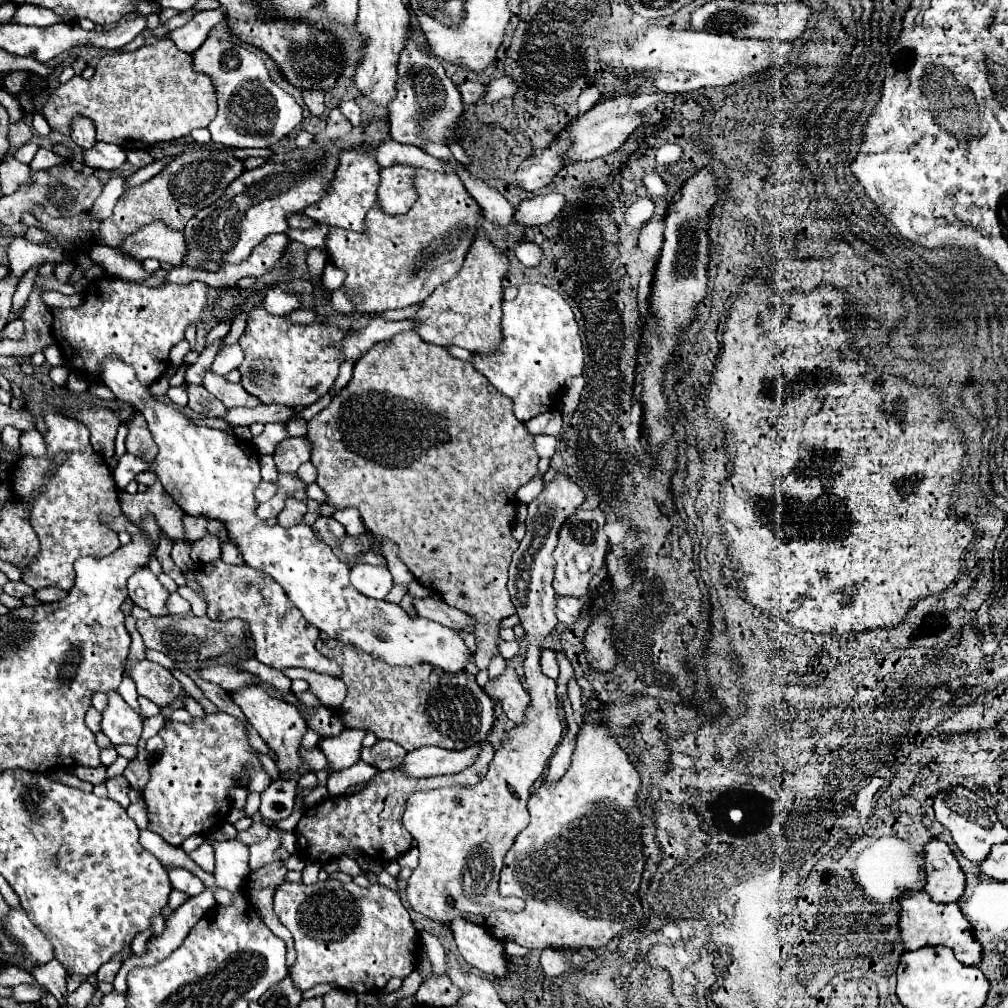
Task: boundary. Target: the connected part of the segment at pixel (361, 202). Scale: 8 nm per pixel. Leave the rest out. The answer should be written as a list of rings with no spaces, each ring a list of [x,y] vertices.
[[[356,147],[342,149],[338,157],[340,157],[340,167],[336,171],[336,179],[332,183],[332,189],[328,191],[328,195],[320,203],[310,205],[306,209],[306,215],[312,217],[318,223],[328,223],[328,225],[334,225],[334,227],[364,233],[366,231],[366,227],[364,227],[366,213],[378,201],[376,191],[378,191],[378,185],[380,185],[382,167],[372,159],[372,155],[368,155],[368,151],[360,153],[360,151],[356,151]]]

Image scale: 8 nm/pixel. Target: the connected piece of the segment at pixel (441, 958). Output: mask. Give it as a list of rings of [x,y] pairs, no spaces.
[[[420,933],[420,941],[426,945],[426,953],[428,959],[432,963],[432,975],[442,975],[444,967],[446,967],[446,955],[444,955],[444,947],[440,945],[440,941],[436,937],[432,937],[430,933]]]

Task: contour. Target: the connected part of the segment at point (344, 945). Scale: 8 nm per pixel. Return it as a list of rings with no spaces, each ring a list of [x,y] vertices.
[[[324,881],[314,885],[304,883],[282,883],[274,895],[274,911],[284,927],[294,937],[296,963],[290,969],[290,977],[300,991],[306,991],[318,983],[336,983],[352,993],[380,993],[388,979],[404,979],[416,967],[418,933],[410,923],[410,915],[402,905],[400,897],[380,883],[370,885],[370,889],[358,887],[356,883]]]

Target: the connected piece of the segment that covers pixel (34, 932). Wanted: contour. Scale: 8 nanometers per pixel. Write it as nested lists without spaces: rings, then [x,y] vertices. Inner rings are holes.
[[[10,909],[4,931],[24,945],[26,965],[18,965],[20,969],[28,971],[36,963],[48,963],[54,959],[52,943],[48,943],[46,935],[38,931],[38,927],[28,919],[28,915],[22,909]]]

